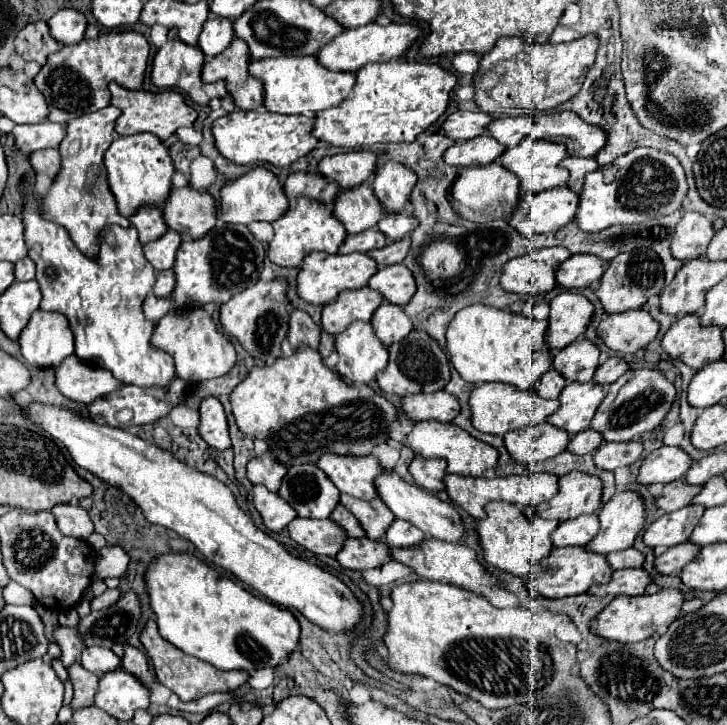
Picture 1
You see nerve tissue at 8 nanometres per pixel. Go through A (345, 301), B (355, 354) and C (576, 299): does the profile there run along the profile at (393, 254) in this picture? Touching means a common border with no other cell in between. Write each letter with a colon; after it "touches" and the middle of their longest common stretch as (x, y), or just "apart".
A: apart
B: apart
C: apart

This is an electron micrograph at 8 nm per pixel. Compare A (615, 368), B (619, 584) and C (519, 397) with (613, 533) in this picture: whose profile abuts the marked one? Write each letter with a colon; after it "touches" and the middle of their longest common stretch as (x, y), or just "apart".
A: apart
B: apart
C: apart

